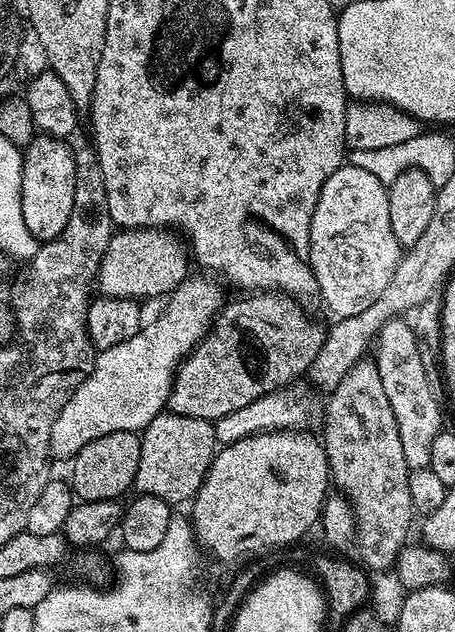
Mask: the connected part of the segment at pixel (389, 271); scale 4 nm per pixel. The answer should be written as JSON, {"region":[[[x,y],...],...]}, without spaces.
{"region":[[[344,163],[324,183],[310,224],[310,269],[318,284],[321,304],[334,312],[335,318],[359,315],[367,310],[383,294],[384,287],[392,279],[400,258],[400,246],[392,231],[392,219],[388,219],[388,195],[390,190],[372,171]]]}

